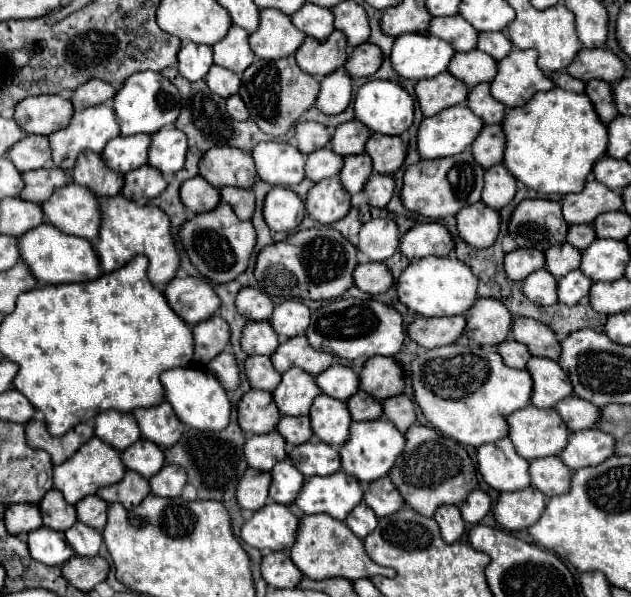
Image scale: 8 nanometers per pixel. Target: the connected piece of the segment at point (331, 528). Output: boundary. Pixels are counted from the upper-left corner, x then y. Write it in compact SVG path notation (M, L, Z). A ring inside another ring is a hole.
M314 514L314 516L304 516L298 528L298 538L292 546L292 562L302 570L304 576L312 580L322 580L324 578L348 578L348 580L358 580L358 578L372 578L376 574L382 576L394 576L394 568L384 568L376 562L370 560L366 554L364 542L340 520L326 516L326 514Z

